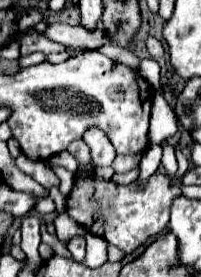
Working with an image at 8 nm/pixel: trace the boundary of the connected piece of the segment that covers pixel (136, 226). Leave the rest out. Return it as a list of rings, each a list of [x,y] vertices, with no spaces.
[[[163,171],[153,173],[143,187],[119,185],[115,181],[105,181],[99,177],[81,177],[73,181],[73,189],[67,195],[67,215],[83,225],[91,235],[97,235],[111,245],[133,253],[137,247],[145,245],[169,225],[169,209],[175,197],[181,197],[181,185],[177,185]]]

